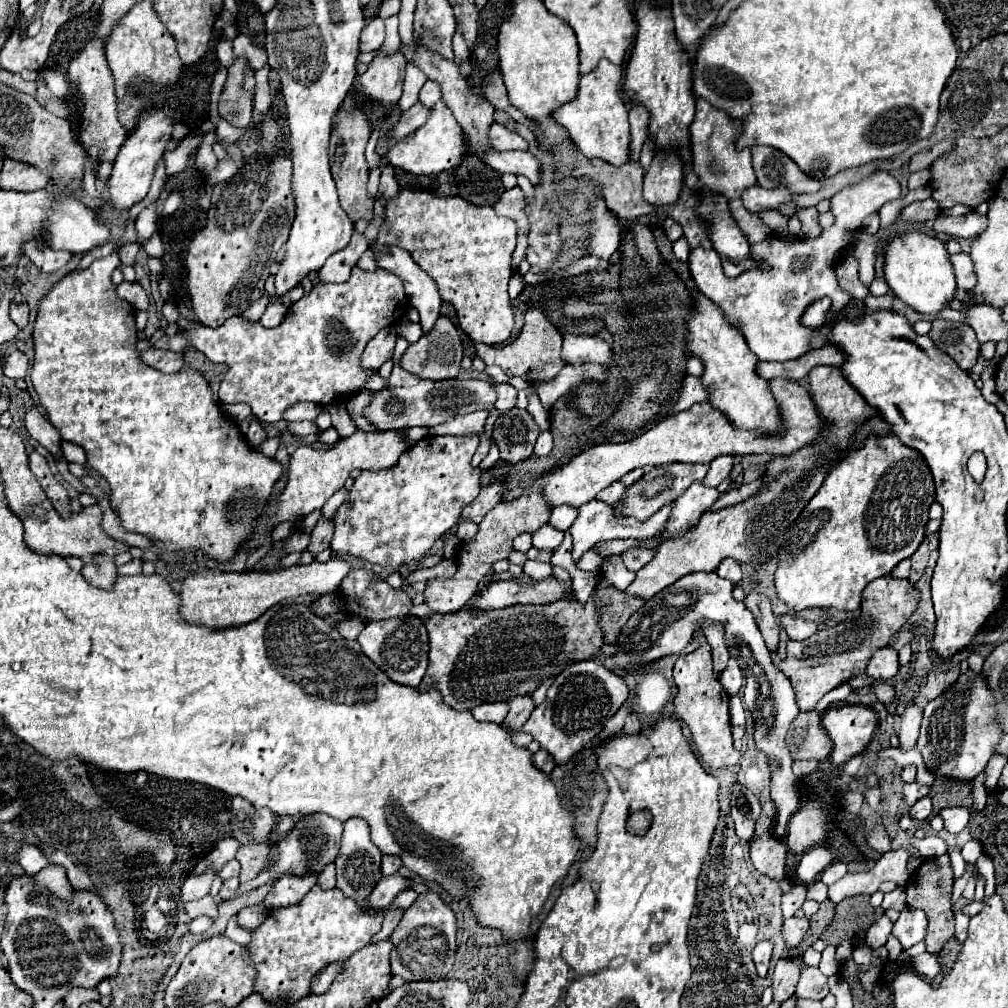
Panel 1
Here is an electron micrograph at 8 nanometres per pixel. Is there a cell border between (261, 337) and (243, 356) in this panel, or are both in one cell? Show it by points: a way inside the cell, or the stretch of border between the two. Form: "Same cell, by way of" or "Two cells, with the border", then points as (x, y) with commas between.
Same cell, by way of (247, 350)

